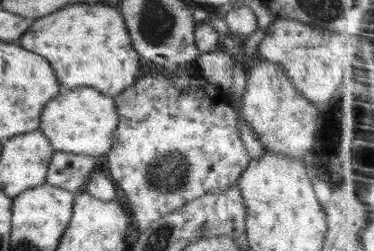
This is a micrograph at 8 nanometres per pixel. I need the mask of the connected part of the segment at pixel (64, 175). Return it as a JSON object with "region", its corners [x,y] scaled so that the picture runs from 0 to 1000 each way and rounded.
{"region":[[[147,606],[123,689],[123,721],[190,769],[217,761],[259,665],[259,633],[201,610]]]}

